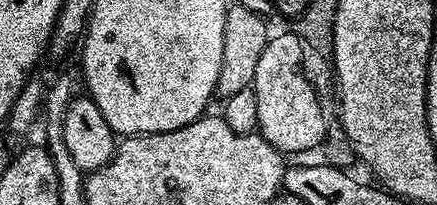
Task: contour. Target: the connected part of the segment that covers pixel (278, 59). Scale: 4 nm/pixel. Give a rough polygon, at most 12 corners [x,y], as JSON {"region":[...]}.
{"region":[[274,34],[252,89],[257,131],[289,157],[320,148],[323,103],[297,35]]}

